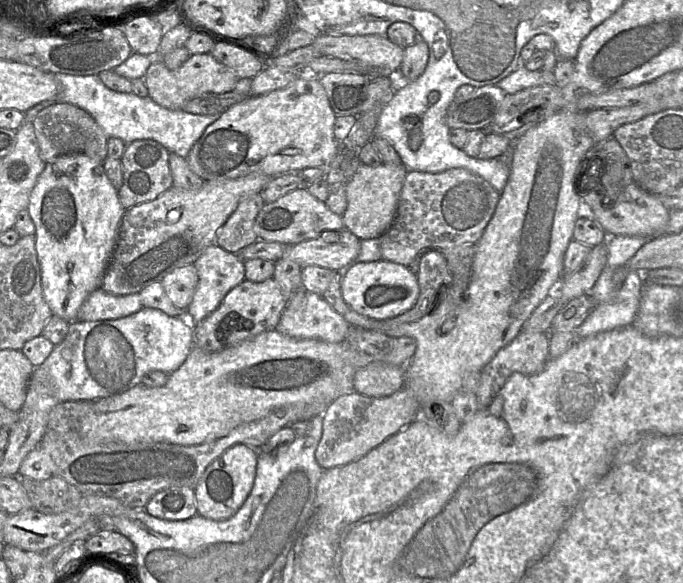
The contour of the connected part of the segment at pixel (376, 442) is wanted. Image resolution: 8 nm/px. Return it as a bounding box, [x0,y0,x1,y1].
[315,386,419,470]

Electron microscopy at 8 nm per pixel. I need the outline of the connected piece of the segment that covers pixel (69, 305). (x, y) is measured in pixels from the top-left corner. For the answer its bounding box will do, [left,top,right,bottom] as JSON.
[28,153,125,322]

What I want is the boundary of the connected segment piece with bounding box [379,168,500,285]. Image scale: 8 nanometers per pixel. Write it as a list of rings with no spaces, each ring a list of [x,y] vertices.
[[[452,168],[440,173],[408,170],[394,222],[379,237],[381,257],[383,260],[407,266],[417,274],[418,267],[415,265],[417,258],[427,251],[437,250],[446,258],[449,274],[456,277],[456,280],[463,280],[467,285],[467,264],[464,264],[463,256],[459,256],[459,246],[476,244],[480,240],[499,200],[500,193],[489,182],[464,168]]]

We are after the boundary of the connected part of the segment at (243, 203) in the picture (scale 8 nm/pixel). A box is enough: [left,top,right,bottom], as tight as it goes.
[216,192,264,254]

